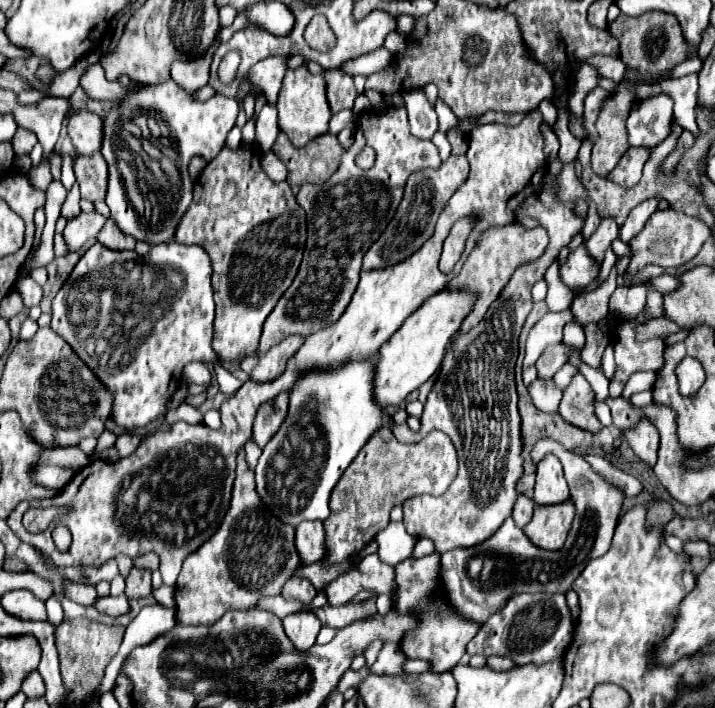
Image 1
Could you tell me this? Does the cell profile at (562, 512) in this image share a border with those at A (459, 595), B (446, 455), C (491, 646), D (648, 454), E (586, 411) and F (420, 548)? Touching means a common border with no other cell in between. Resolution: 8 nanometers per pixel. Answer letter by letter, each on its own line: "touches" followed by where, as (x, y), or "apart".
A: touches (565, 539)
B: apart
C: apart
D: apart
E: apart
F: apart

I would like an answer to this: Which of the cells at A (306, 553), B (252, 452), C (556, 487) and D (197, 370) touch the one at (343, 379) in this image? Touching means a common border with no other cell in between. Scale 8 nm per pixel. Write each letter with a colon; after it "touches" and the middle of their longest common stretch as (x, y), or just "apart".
A: touches (309, 520)
B: touches (258, 458)
C: apart
D: apart

